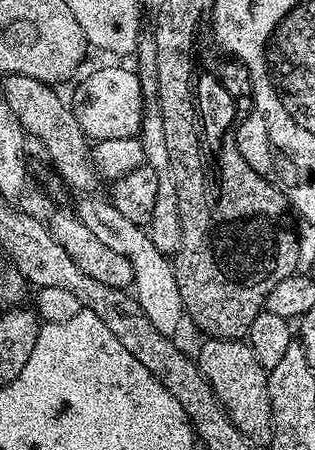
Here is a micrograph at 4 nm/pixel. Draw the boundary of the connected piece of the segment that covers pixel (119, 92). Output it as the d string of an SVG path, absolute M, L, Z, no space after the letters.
M132 67L97 68L77 84L71 96L71 107L79 126L83 126L90 141L111 138L134 138L138 135L145 112L145 96L140 78Z

